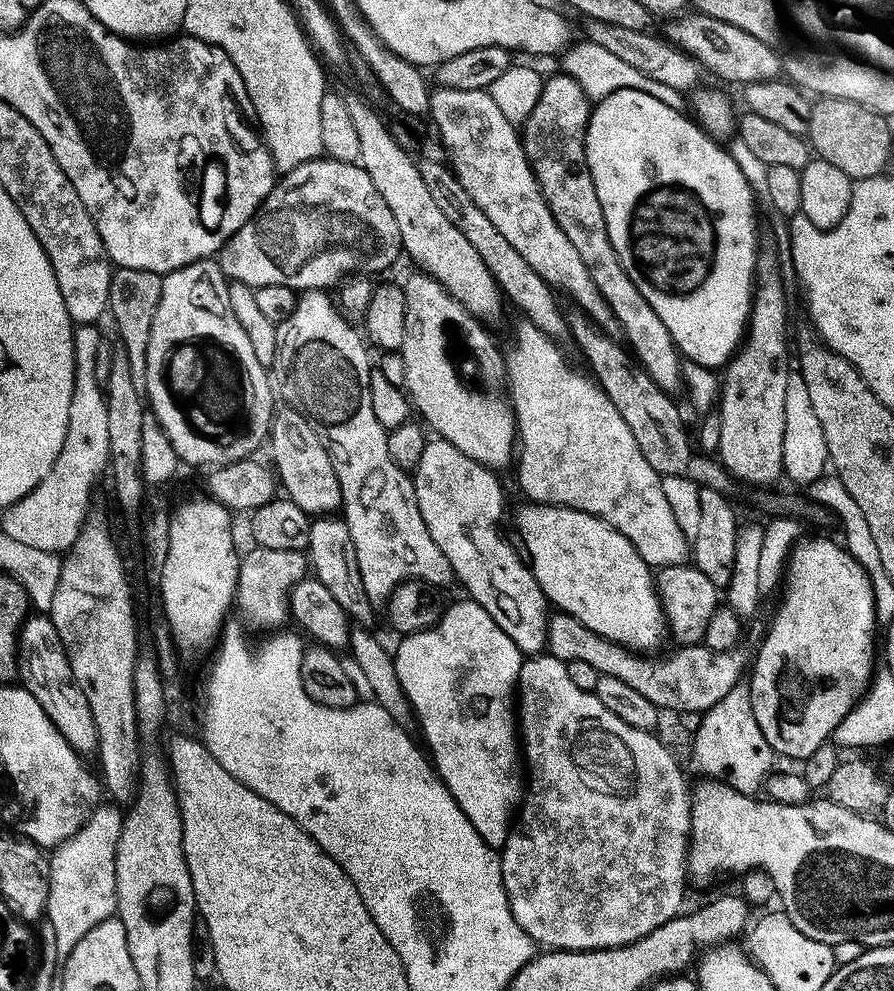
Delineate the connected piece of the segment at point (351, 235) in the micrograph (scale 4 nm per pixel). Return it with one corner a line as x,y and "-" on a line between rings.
317,158
310,162
302,162
302,166
294,166
294,170
283,173
282,179
270,190
270,194
260,203
260,208
251,220
245,222
233,236
224,243
218,253
218,263
221,271
229,281
237,284
245,284
252,289
262,286
286,286
293,290
307,290
309,288
331,289
339,285
349,274
372,274
368,272
384,272
396,259
402,256
400,235
398,234
398,222
394,222
394,214
390,214
390,206
382,199
382,194
374,190
374,182
370,182
370,174
360,167
359,163
347,164
327,158

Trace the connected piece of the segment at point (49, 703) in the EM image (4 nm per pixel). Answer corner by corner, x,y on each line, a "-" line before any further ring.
44,614
29,615
19,628
18,648
18,678
21,685
34,695
47,717
54,722
59,733
70,742
76,752
84,756
93,753
97,746
94,716
86,694
78,685
70,667
70,658
66,658
62,638
58,638
58,630
54,630
54,622

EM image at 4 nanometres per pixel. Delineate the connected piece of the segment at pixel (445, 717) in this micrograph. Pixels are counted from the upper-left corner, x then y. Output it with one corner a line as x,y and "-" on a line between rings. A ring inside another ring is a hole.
470,598
463,599
458,601
457,604
449,603
444,609
442,618
433,628
405,635
401,639
404,641
397,646
396,650
394,649
394,661
398,682
401,683
402,690
409,700
409,706
414,713
415,723
417,725
420,723
420,732
424,735
425,742
428,743
426,752
430,757
430,763
436,775
440,777
440,781
444,783
446,790
450,792
454,802
462,810
462,814
466,814
466,818
470,820
470,826
474,826
474,830
478,832
490,847
499,850
503,848
506,842
508,833
514,823
514,817
517,815
522,803
526,787
526,776
522,771
522,748
518,743
518,720
514,715
514,693
517,691
520,679
522,653
518,650
518,646
514,646
514,642
510,642
510,638
506,638
506,634
502,634
498,622
494,622
494,618
490,618
490,614
486,614
486,610
482,610
482,606
478,606

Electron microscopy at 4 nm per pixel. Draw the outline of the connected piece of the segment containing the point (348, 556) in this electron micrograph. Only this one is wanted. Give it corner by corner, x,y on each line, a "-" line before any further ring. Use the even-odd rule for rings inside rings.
329,514
313,519
310,523
310,542
306,549
311,575
342,606
345,615
353,625
371,629
375,616
372,614
373,603
368,599
366,588
362,586
362,576
358,574
358,562
350,538
348,523
336,514

